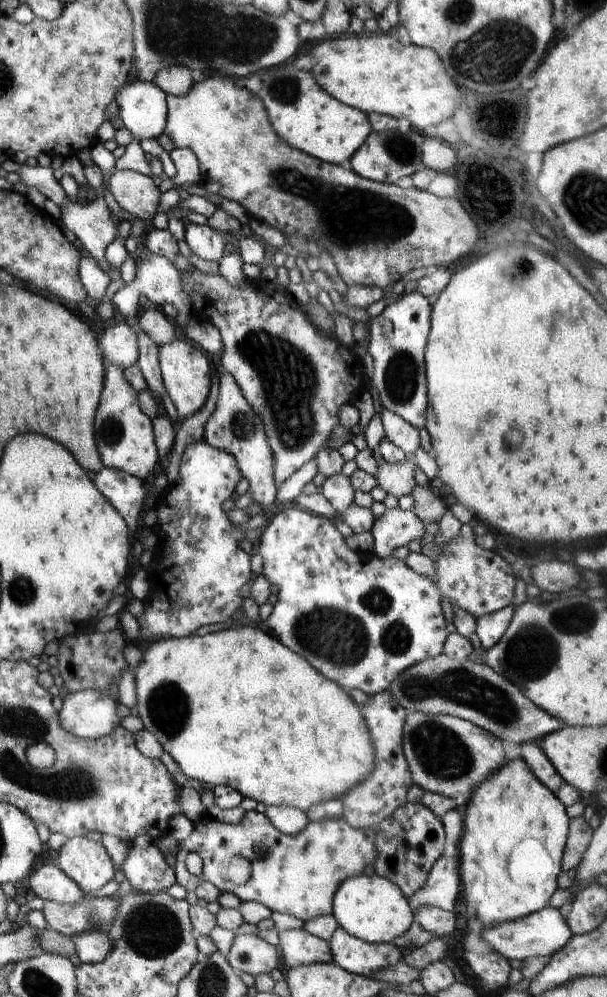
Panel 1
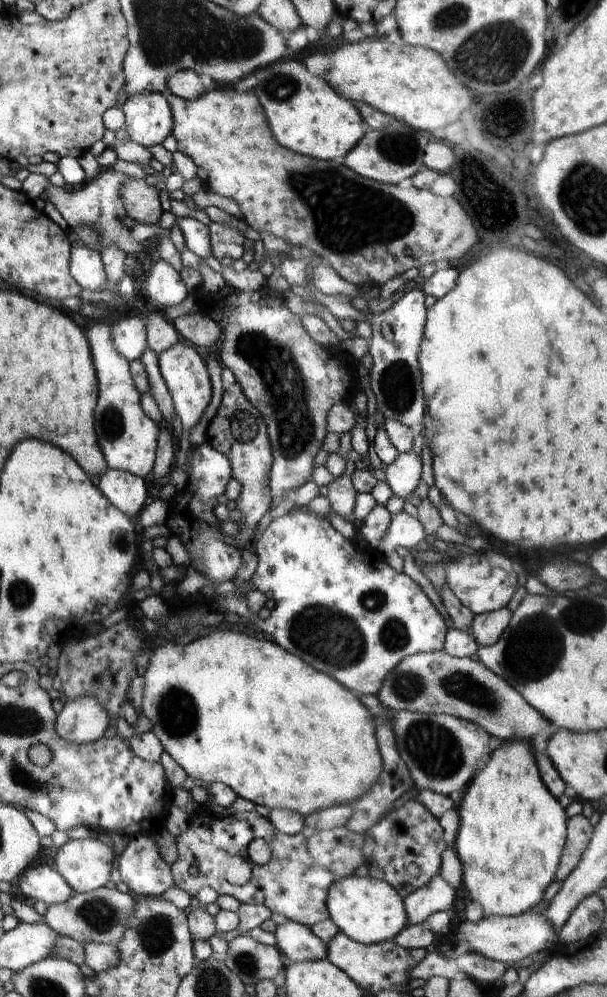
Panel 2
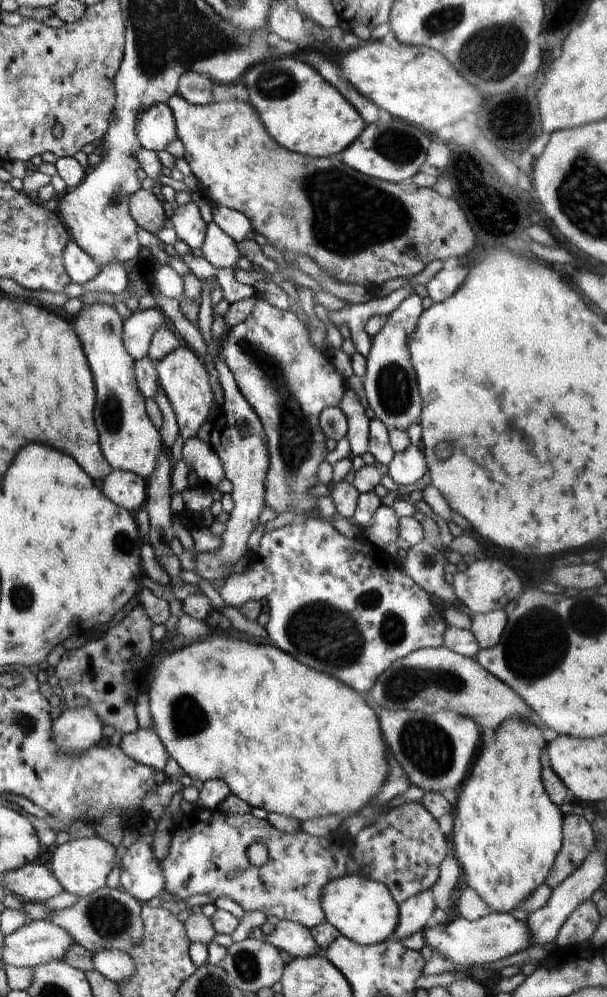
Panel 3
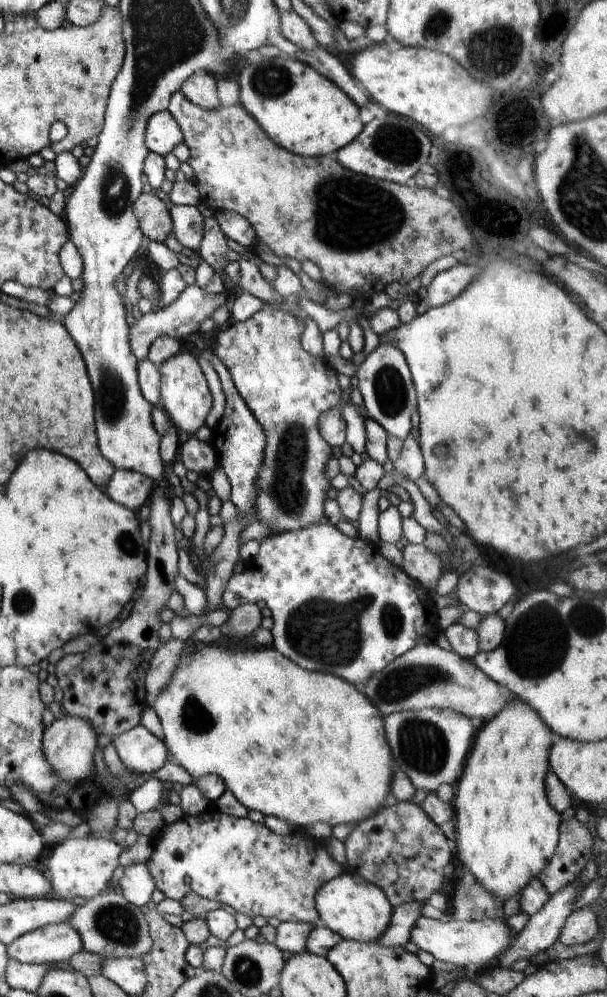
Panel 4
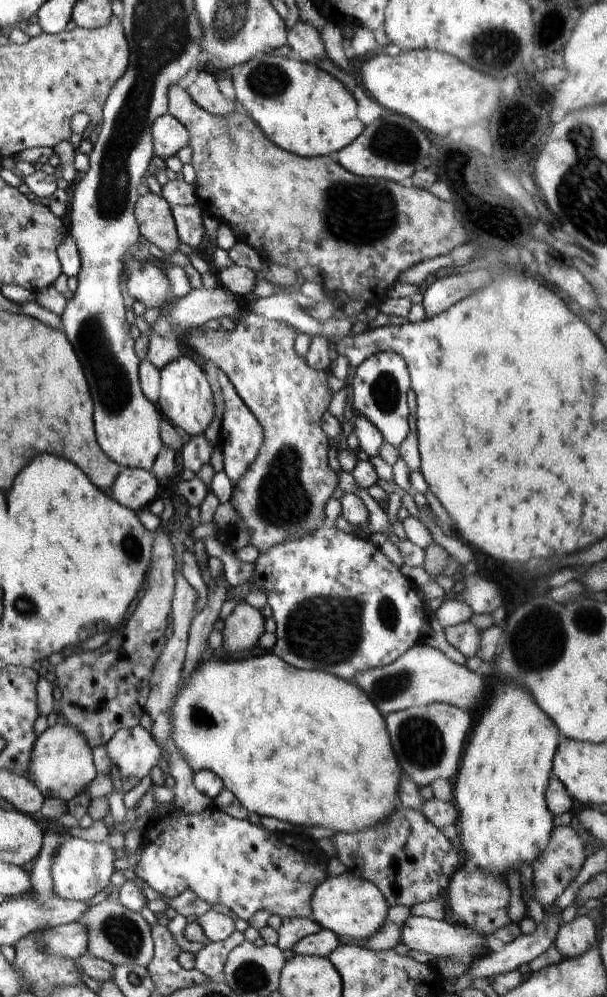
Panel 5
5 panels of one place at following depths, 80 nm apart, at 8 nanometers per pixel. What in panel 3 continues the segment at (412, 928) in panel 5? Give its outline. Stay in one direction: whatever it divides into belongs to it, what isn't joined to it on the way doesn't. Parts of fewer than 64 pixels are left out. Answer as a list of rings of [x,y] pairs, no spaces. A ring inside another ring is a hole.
[[[489,912],[475,921],[458,917],[449,924],[426,926],[421,931],[425,945],[454,965],[478,966],[496,962],[532,946],[527,923],[515,920],[510,913]]]

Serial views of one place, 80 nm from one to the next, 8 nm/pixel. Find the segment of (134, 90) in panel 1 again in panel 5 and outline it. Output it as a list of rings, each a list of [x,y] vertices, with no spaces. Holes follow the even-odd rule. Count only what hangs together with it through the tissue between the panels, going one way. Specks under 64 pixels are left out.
[[[166,113],[154,121],[151,133],[153,153],[162,160],[176,155],[180,148],[189,146],[189,132],[170,113]]]

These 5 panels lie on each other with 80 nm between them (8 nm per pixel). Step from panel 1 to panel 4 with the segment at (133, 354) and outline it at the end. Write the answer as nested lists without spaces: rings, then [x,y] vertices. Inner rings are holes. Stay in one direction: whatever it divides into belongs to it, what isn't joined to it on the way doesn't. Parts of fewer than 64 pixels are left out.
[[[188,285],[182,294],[168,307],[155,312],[142,315],[140,320],[129,328],[129,343],[132,352],[136,355],[136,358],[141,361],[147,358],[149,346],[162,335],[168,335],[169,337],[181,340],[185,339],[192,332],[199,330],[202,322],[210,319],[214,310],[218,310],[220,306],[225,304],[226,295],[222,293],[209,293],[199,285]]]

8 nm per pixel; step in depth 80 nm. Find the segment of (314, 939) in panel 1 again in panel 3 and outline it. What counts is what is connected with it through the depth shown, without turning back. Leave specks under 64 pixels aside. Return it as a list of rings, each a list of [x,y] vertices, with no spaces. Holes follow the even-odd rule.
[[[279,921],[273,933],[265,936],[265,942],[288,952],[294,959],[316,956],[322,952],[311,937],[310,929],[294,921]]]

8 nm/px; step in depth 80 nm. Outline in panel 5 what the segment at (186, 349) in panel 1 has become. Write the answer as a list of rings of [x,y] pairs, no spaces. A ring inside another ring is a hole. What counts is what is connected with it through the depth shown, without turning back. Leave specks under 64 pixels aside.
[[[183,355],[161,368],[160,376],[159,399],[156,405],[161,414],[186,437],[203,435],[214,416],[214,399],[209,376],[192,358]]]

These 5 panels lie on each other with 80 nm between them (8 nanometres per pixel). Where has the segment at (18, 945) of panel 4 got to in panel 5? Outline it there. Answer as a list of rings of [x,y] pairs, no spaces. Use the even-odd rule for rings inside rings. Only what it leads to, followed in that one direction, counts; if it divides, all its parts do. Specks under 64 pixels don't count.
[[[80,921],[46,928],[43,933],[45,951],[72,960],[88,954],[87,944],[87,930]]]

